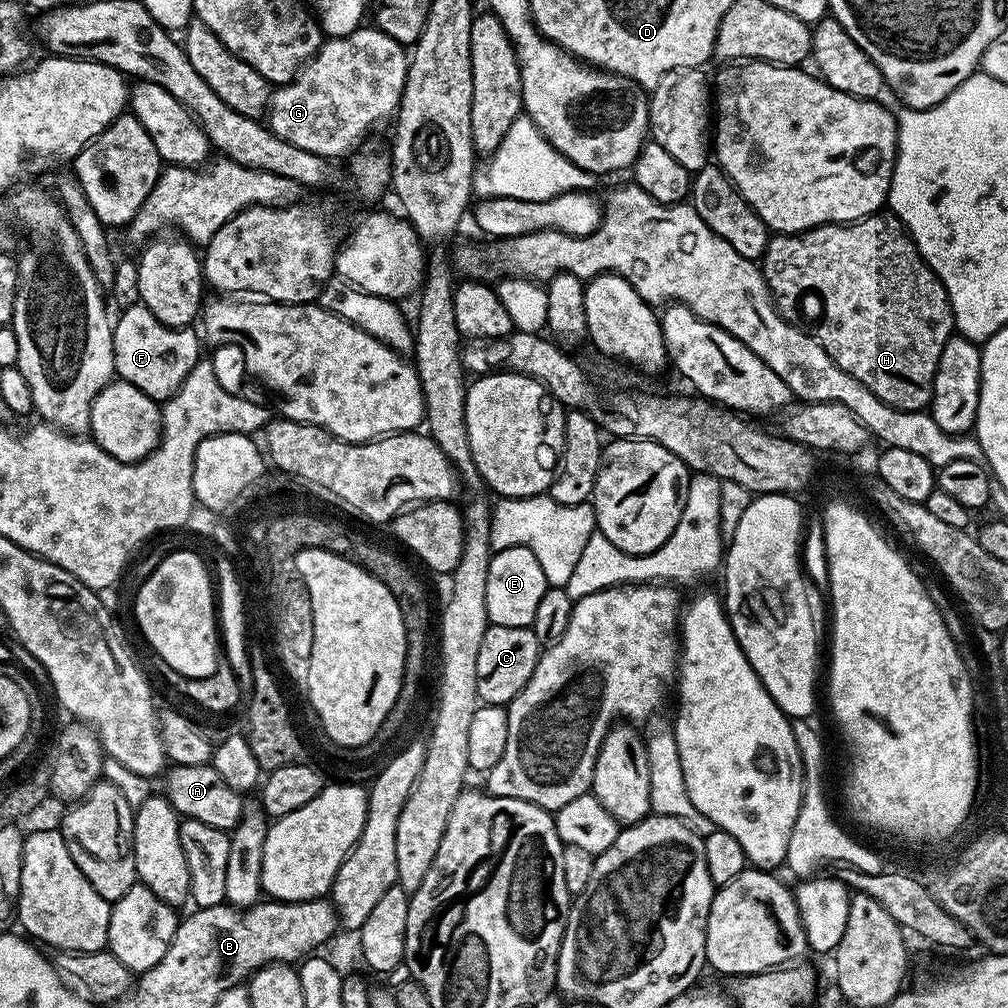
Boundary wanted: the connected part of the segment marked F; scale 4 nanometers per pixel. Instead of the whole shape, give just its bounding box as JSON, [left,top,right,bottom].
[112,303,202,402]

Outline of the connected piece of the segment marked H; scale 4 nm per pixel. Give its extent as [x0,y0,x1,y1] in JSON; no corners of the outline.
[762,210,954,412]

